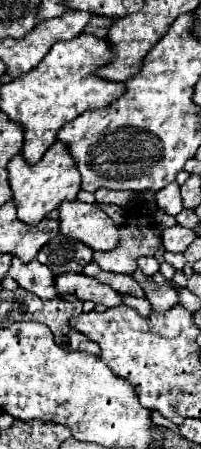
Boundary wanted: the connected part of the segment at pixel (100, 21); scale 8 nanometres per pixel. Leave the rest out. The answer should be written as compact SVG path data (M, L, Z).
M94 16L92 22L84 28L84 34L94 34L98 38L106 38L110 26L114 24L112 18L106 18L106 16Z

